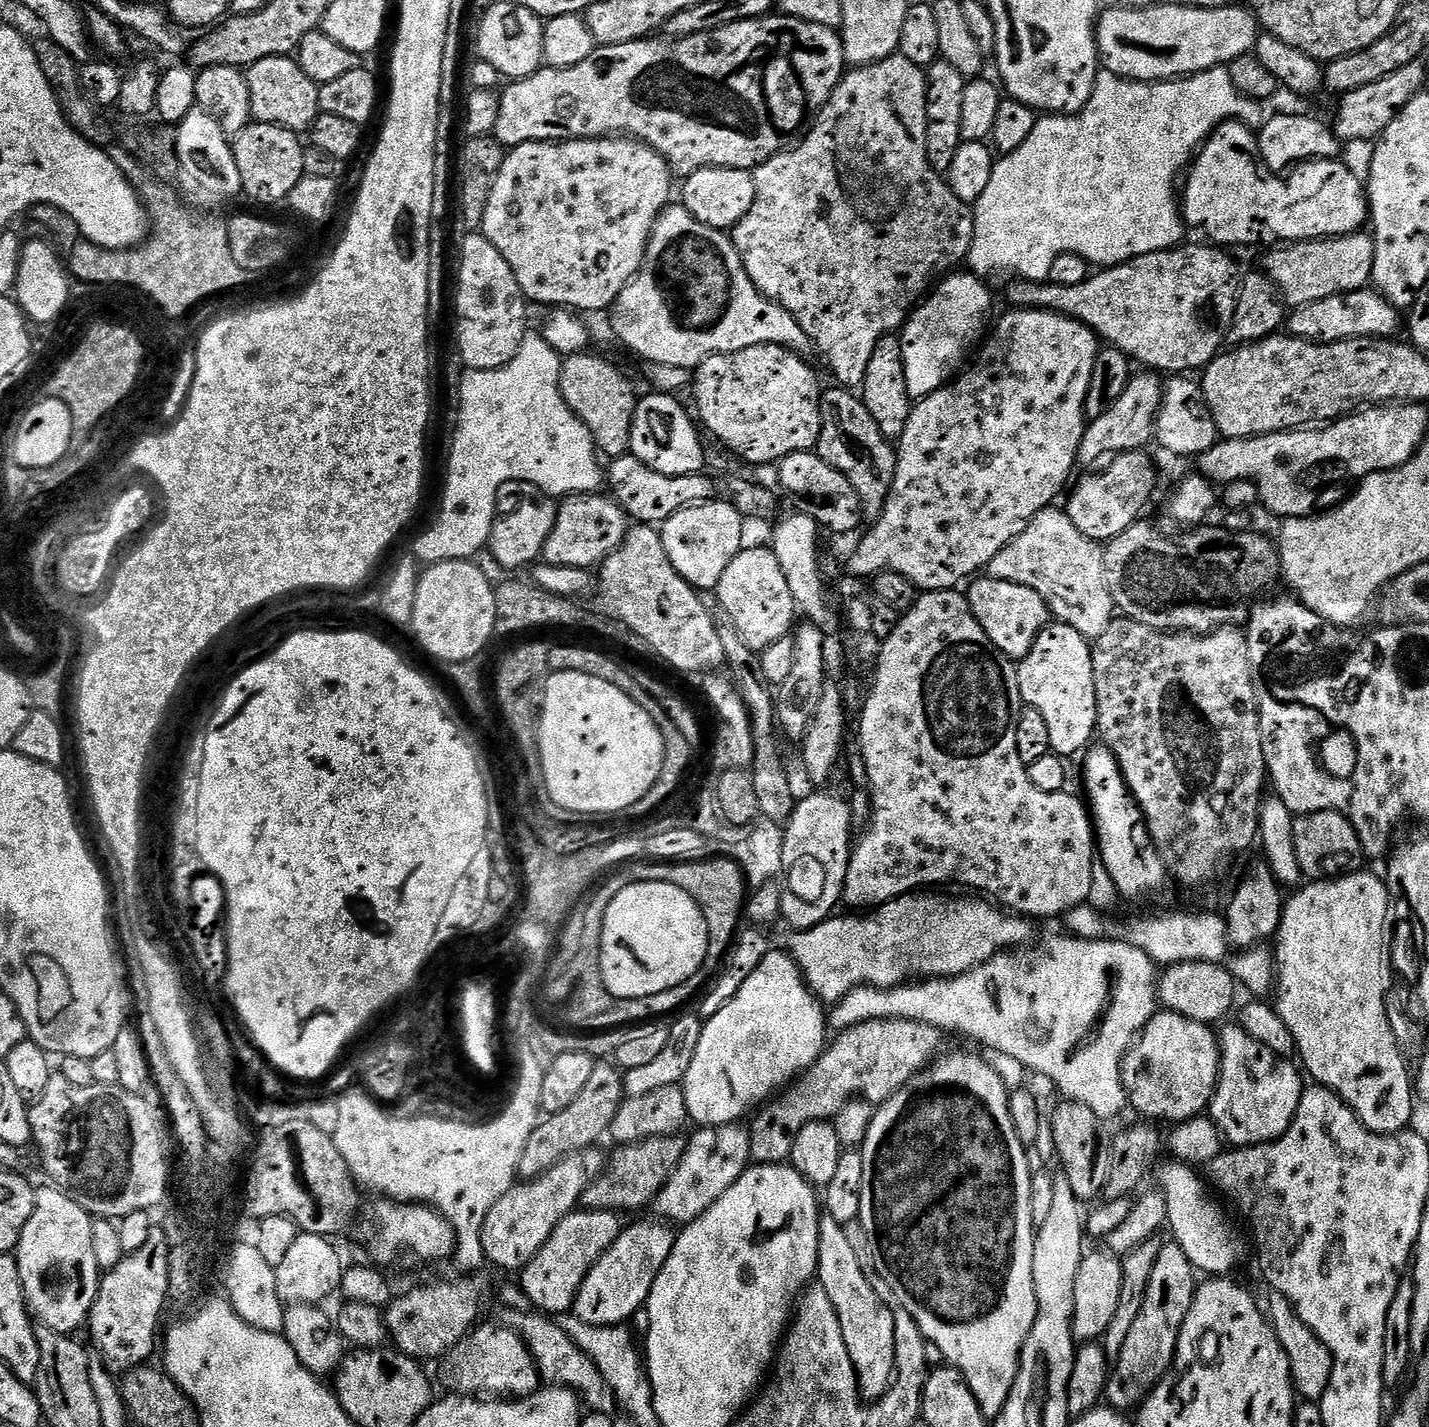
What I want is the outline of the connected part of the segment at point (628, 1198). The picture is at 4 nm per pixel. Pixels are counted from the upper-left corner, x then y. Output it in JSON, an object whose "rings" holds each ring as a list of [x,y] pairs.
{"rings":[[[683,1135],[659,1136],[658,1138],[646,1138],[637,1144],[621,1144],[615,1150],[616,1153],[609,1155],[603,1174],[588,1187],[586,1194],[582,1194],[581,1205],[587,1210],[606,1210],[617,1214],[624,1212],[636,1212],[639,1208],[655,1205],[658,1194],[668,1179],[674,1174],[674,1170],[682,1162],[682,1156],[686,1154],[688,1141]]]}

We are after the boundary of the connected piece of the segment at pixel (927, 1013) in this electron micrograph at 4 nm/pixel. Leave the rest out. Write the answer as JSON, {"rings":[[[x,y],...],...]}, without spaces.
{"rings":[[[1071,934],[1056,936],[1033,960],[1019,960],[1016,954],[1001,954],[988,960],[985,964],[979,964],[969,972],[963,972],[960,976],[942,976],[939,978],[924,978],[919,982],[909,982],[900,985],[899,988],[855,988],[841,998],[830,1008],[830,1028],[833,1033],[839,1034],[858,1026],[862,1022],[871,1020],[913,1020],[922,1022],[926,1026],[939,1028],[941,1033],[961,1032],[964,1036],[969,1036],[972,1040],[977,1040],[980,1044],[985,1044],[988,1048],[993,1048],[996,1052],[1001,1052],[1004,1056],[1009,1056],[1012,1060],[1017,1060],[1020,1064],[1025,1064],[1032,1072],[1041,1072],[1046,1079],[1052,1080],[1052,1084],[1061,1092],[1064,1100],[1082,1102],[1084,1106],[1090,1106],[1094,1114],[1098,1114],[1101,1120],[1111,1121],[1111,1116],[1119,1114],[1123,1108],[1129,1107],[1128,1091],[1124,1088],[1124,1083],[1120,1077],[1120,1067],[1124,1065],[1124,1057],[1128,1055],[1129,1048],[1136,1043],[1145,1026],[1151,1022],[1152,1017],[1158,1011],[1158,966],[1145,952],[1138,950],[1138,946],[1130,946],[1121,940],[1079,940]]]}

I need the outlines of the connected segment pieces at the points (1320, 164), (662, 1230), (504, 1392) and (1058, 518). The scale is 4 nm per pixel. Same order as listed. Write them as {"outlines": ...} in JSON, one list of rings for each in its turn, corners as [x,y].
{"outlines":[[[[1228,120],[1224,124],[1219,124],[1216,131],[1204,141],[1198,155],[1187,169],[1186,179],[1182,184],[1182,215],[1184,223],[1189,229],[1201,228],[1209,236],[1209,238],[1207,237],[1209,241],[1220,246],[1229,246],[1228,244],[1268,244],[1267,246],[1272,246],[1277,242],[1299,242],[1301,240],[1322,240],[1334,236],[1350,236],[1353,232],[1361,231],[1369,223],[1370,209],[1366,188],[1361,177],[1359,180],[1346,165],[1340,163],[1339,159],[1310,160],[1306,164],[1297,164],[1285,176],[1271,172],[1260,153],[1260,142],[1257,133],[1253,129],[1246,127],[1245,124],[1241,124],[1238,120]]],[[[659,1218],[640,1220],[637,1224],[621,1227],[618,1238],[602,1258],[586,1274],[582,1286],[576,1295],[571,1315],[577,1316],[590,1326],[614,1328],[627,1325],[628,1319],[636,1311],[643,1309],[648,1302],[648,1295],[662,1270],[666,1266],[666,1258],[670,1258],[670,1250],[674,1250],[674,1242],[678,1235],[671,1223]]],[[[503,1323],[484,1324],[473,1327],[467,1336],[463,1336],[457,1344],[443,1357],[439,1365],[440,1376],[444,1379],[444,1384],[456,1394],[463,1394],[473,1398],[523,1398],[531,1396],[533,1392],[541,1387],[540,1371],[536,1368],[536,1359],[532,1357],[526,1342],[514,1331],[513,1328],[505,1326]]],[[[1063,507],[1044,508],[1032,519],[1030,526],[1010,541],[988,563],[987,575],[1002,582],[1014,582],[1038,590],[1063,623],[1074,626],[1090,642],[1095,642],[1114,619],[1114,603],[1107,578],[1105,549],[1097,541],[1086,538]]]]}

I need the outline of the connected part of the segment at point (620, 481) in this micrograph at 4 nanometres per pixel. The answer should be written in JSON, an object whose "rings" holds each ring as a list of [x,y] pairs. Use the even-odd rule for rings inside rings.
{"rings":[[[631,454],[615,457],[609,464],[612,465],[607,465],[606,468],[606,484],[609,489],[612,487],[611,499],[615,500],[636,524],[663,525],[665,520],[678,514],[678,510],[689,508],[691,504],[704,504],[714,496],[712,480],[708,474],[658,474],[658,470],[650,470],[650,466],[646,466]]]}

